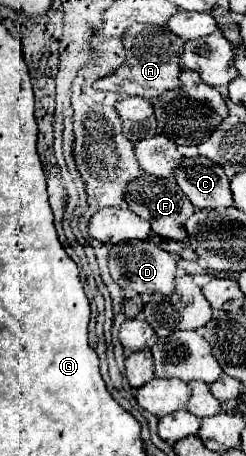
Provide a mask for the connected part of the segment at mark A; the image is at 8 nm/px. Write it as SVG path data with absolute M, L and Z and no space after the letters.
M136 23L124 33L124 47L126 47L126 63L114 71L112 75L106 75L94 83L94 89L98 91L114 91L120 97L124 95L138 95L146 99L156 99L164 91L180 91L180 55L184 53L184 41L174 35L166 25L142 25Z

